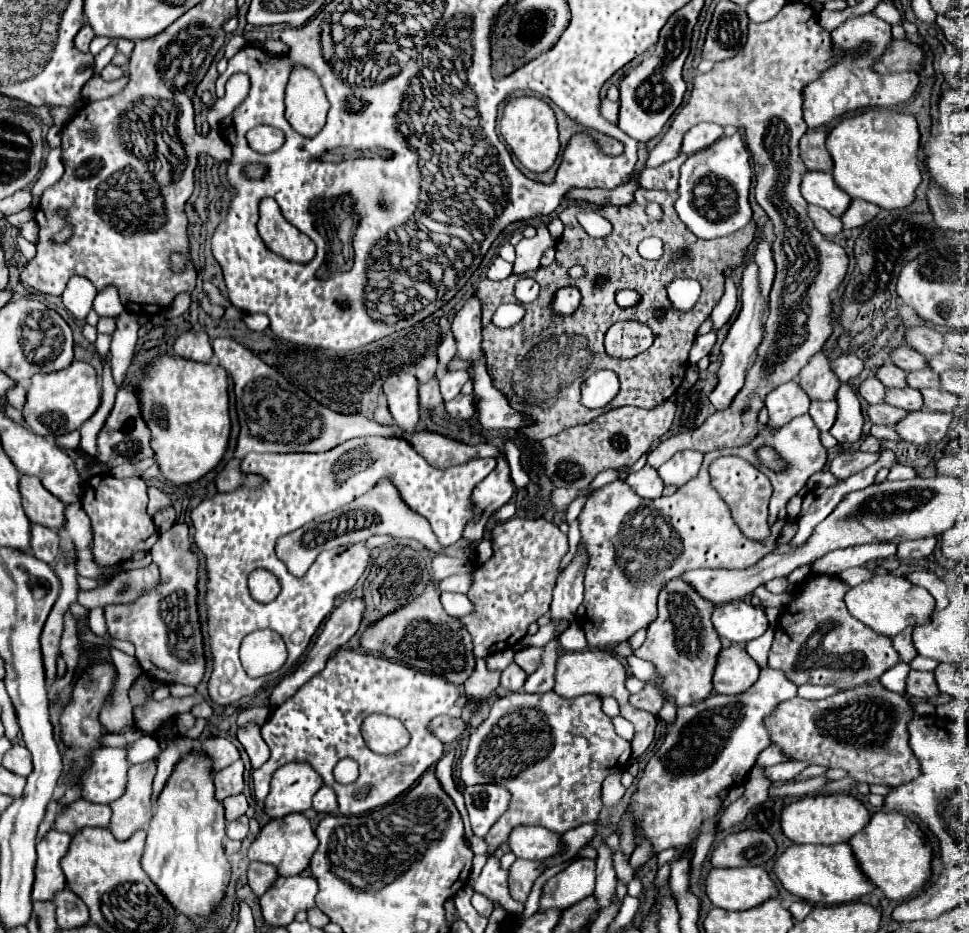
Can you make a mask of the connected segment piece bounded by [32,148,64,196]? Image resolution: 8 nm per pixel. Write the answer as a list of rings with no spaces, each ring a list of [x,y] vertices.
[[[54,148],[54,150],[48,152],[44,170],[38,174],[38,178],[36,178],[34,186],[32,186],[32,196],[42,194],[50,184],[58,182],[62,172],[64,172],[64,166],[62,166],[62,158],[60,158],[60,148]]]

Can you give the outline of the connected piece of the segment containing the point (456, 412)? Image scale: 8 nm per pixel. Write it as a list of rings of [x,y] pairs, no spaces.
[[[460,394],[458,398],[454,398],[454,402],[446,402],[446,410],[448,410],[450,416],[454,416],[454,418],[472,420],[472,418],[476,416],[476,398],[474,398],[474,396],[464,396],[464,394]]]

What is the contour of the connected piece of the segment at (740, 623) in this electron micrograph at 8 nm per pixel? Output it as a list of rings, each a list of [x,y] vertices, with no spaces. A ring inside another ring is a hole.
[[[744,600],[716,606],[712,614],[712,624],[720,638],[736,644],[746,644],[754,638],[760,638],[768,630],[768,618],[764,614],[764,608],[752,606]]]

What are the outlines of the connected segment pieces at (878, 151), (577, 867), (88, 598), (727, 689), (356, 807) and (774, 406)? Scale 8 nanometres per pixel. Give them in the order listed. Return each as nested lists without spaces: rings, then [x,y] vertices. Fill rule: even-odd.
[[[864,110],[840,120],[828,134],[826,146],[832,154],[834,182],[852,198],[862,198],[884,210],[906,208],[922,180],[918,170],[918,126],[914,116],[894,110]]]
[[[578,858],[566,864],[554,878],[550,878],[542,890],[540,910],[568,908],[594,894],[596,886],[596,862],[592,858]]]
[[[150,564],[140,570],[130,570],[118,574],[108,586],[94,590],[78,590],[78,602],[86,608],[106,606],[106,604],[126,604],[138,596],[142,590],[150,590],[158,584],[158,566]]]
[[[730,646],[724,648],[716,670],[714,670],[714,692],[716,694],[726,694],[726,696],[736,696],[748,690],[756,678],[758,678],[760,666],[748,656],[748,652],[740,646]]]
[[[356,650],[334,652],[328,658],[326,668],[316,674],[294,698],[290,698],[290,702],[274,708],[266,724],[260,728],[260,734],[270,748],[270,760],[252,772],[256,798],[266,798],[270,790],[270,778],[280,766],[288,762],[308,762],[322,776],[324,784],[336,792],[338,812],[342,816],[362,814],[394,802],[444,756],[444,744],[428,730],[428,724],[432,718],[442,714],[460,718],[462,710],[458,706],[458,696],[460,694],[456,686],[448,684],[444,678],[408,670],[402,664]],[[374,712],[398,718],[410,732],[410,744],[396,754],[374,756],[360,736],[362,720]],[[302,722],[310,722],[310,726],[304,726]],[[346,756],[360,764],[360,776],[354,784],[342,786],[334,782],[332,768],[340,758]],[[362,788],[368,788],[368,794],[366,798],[356,800],[354,794]]]
[[[792,380],[792,382],[782,384],[780,388],[774,388],[766,396],[766,408],[768,408],[768,416],[770,416],[768,418],[768,428],[770,430],[780,430],[792,418],[808,412],[810,398]]]

